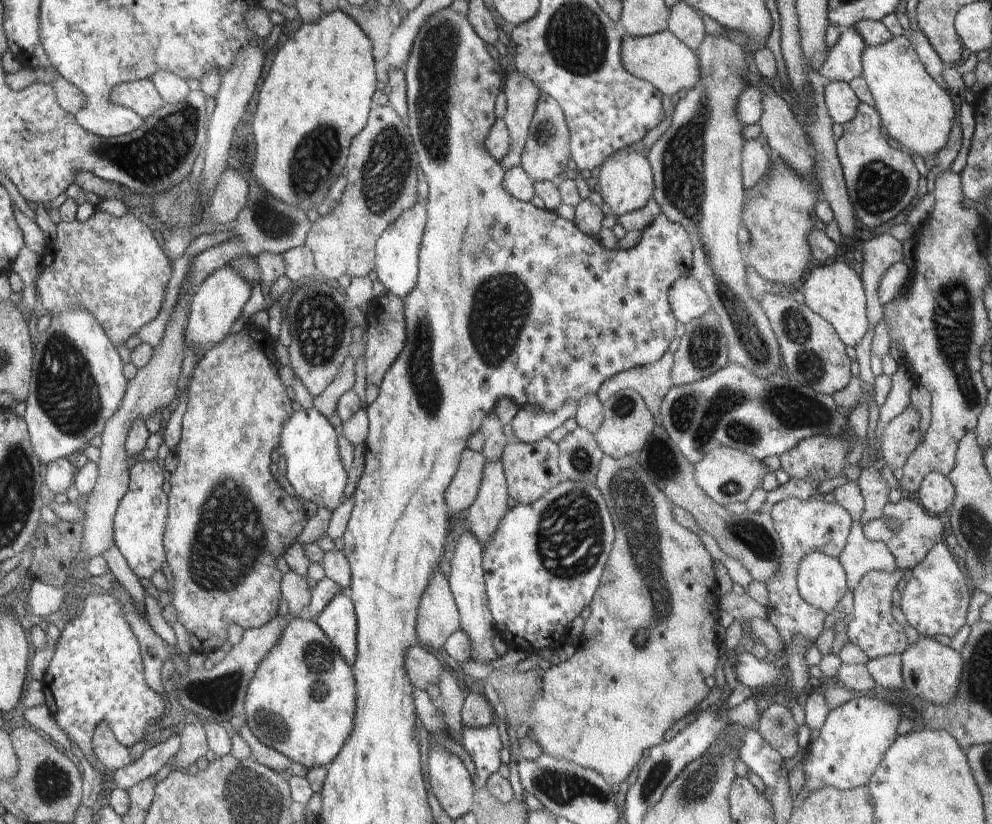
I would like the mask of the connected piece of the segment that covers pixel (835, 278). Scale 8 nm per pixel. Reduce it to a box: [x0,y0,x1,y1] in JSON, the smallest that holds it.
[802,260,868,347]

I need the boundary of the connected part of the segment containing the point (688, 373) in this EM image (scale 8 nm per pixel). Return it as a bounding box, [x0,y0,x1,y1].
[672,310,729,386]

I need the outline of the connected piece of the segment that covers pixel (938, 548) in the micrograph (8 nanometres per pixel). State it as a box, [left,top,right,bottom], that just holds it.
[900,542,972,636]

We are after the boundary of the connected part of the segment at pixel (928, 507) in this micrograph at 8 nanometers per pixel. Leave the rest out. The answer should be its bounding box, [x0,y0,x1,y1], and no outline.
[918,472,955,517]

